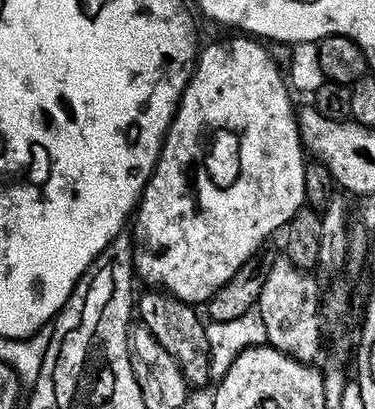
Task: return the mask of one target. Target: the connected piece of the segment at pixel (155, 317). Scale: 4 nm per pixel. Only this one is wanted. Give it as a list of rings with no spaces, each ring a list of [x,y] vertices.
[[[147,290],[147,293],[140,295],[137,300],[138,319],[173,354],[173,358],[181,366],[183,377],[188,385],[203,384],[206,380],[210,381],[212,375],[210,372],[211,348],[209,340],[206,337],[207,324],[204,317],[199,316],[194,307],[186,304],[184,300],[179,300],[169,292],[162,290]]]

